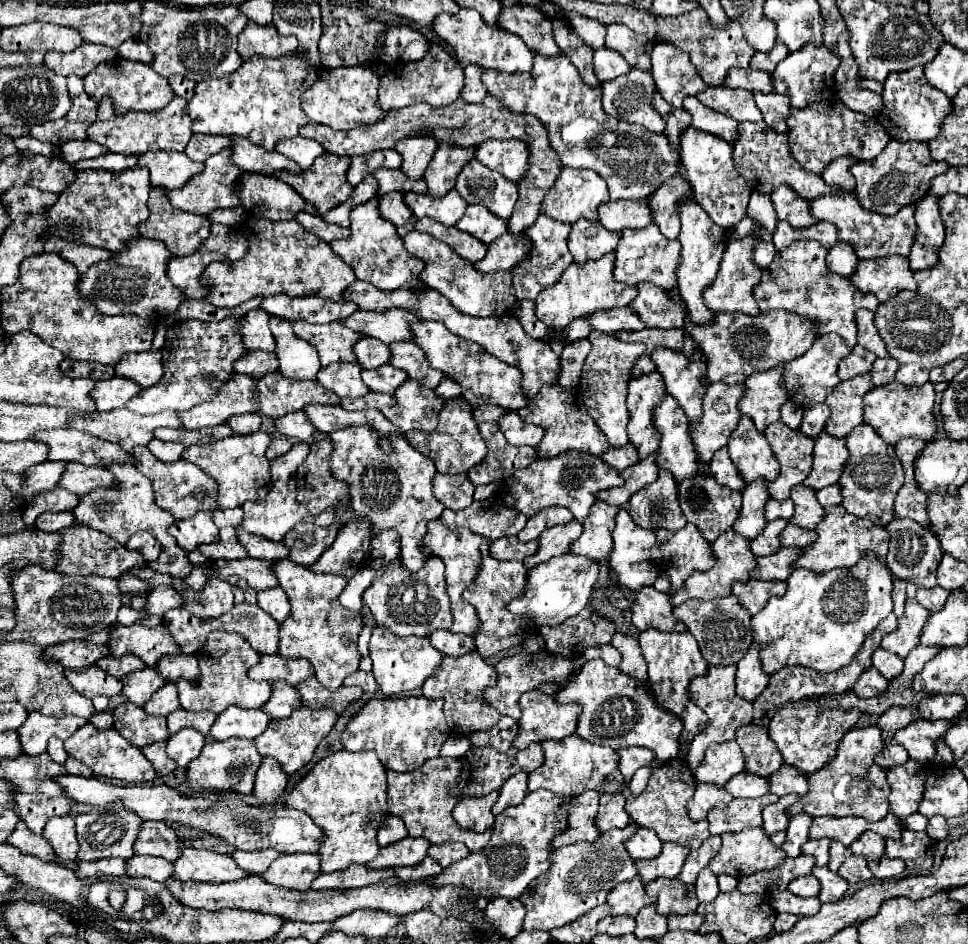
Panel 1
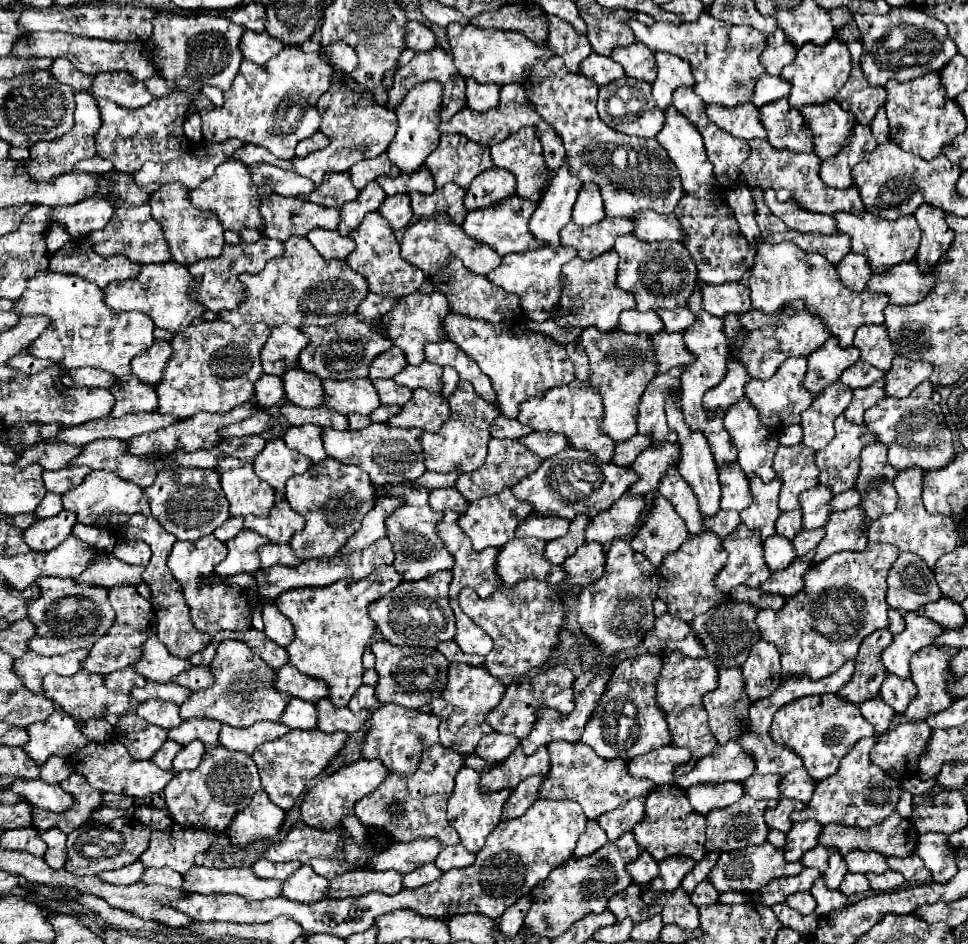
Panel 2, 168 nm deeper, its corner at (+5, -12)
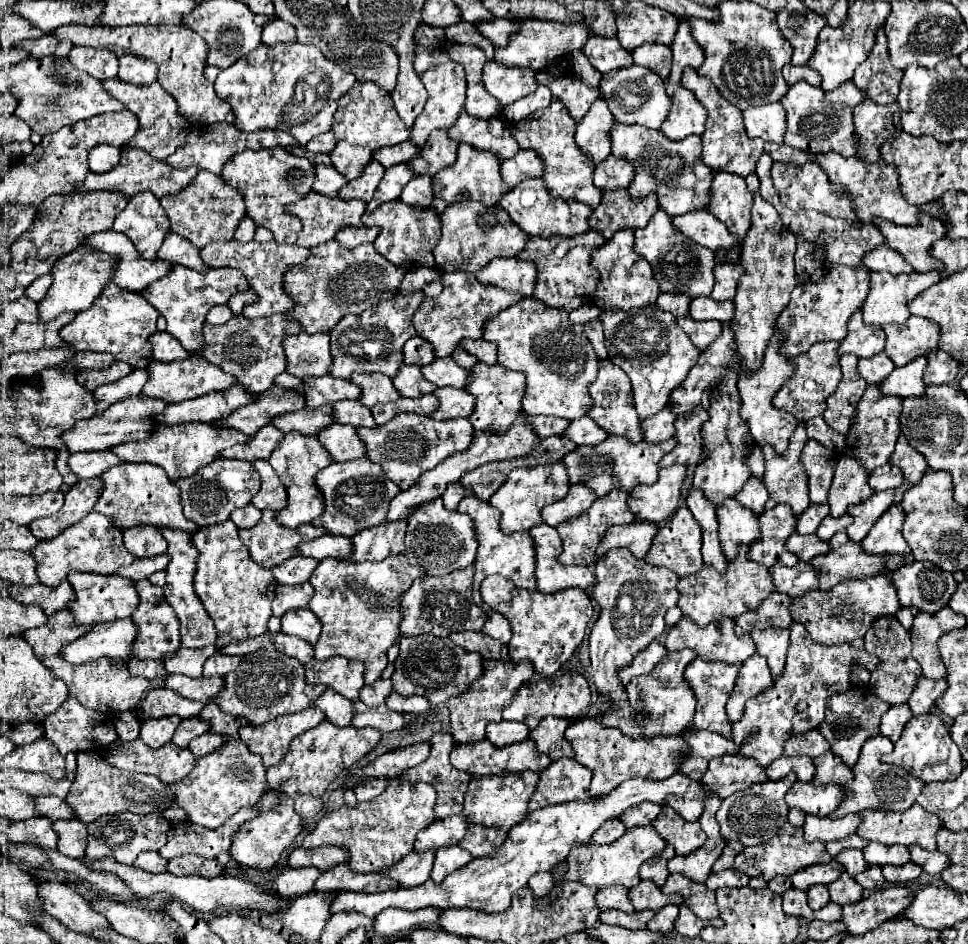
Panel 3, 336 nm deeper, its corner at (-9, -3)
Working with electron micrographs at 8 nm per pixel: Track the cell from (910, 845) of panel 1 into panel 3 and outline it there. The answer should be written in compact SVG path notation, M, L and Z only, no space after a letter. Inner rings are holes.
M912 845L912 847L908 847L910 849L910 855L912 855L912 861L914 863L918 863L926 873L930 873L930 875L936 875L936 873L940 873L942 869L946 869L948 867L948 863L950 863L950 859L944 855L944 853L940 853L940 851L924 851L922 847L918 847L918 845Z

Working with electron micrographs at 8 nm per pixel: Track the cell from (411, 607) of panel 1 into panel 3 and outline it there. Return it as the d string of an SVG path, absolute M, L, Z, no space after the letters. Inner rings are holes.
M466 567L462 571L452 571L450 575L424 575L418 577L412 587L402 593L402 623L400 633L404 637L432 633L438 637L448 637L458 631L480 631L486 613L472 603L472 575L474 567Z

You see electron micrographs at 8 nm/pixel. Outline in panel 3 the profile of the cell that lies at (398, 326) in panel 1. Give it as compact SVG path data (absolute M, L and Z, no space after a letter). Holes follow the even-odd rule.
M454 273L454 277L446 275L444 277L444 291L438 295L438 297L424 297L422 305L418 307L418 311L414 311L414 329L418 333L418 337L430 341L430 345L434 347L434 355L436 357L450 357L452 351L458 347L458 341L464 339L464 337L470 337L470 339L482 339L482 327L484 327L484 321L494 317L498 311L506 309L508 305L514 305L520 301L520 295L518 293L508 293L504 289L498 289L498 287L492 287L492 285L480 285L472 273Z

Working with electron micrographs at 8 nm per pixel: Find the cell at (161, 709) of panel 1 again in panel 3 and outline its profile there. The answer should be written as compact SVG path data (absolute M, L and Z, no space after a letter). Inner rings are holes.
M158 687L152 689L146 699L142 699L142 703L136 709L136 715L140 719L156 719L156 717L166 717L166 715L178 715L182 719L188 717L196 717L202 711L202 703L192 701L192 699L184 699L178 693Z

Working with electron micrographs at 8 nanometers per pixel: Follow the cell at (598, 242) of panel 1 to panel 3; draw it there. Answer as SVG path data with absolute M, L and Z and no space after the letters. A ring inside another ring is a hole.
M626 189L604 191L602 203L590 215L590 227L610 241L612 235L622 229L646 227L656 209L658 203L654 195L648 195L642 201L632 201Z

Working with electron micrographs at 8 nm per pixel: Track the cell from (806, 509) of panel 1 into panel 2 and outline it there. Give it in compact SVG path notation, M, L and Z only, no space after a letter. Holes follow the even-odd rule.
M822 484L810 488L808 492L804 492L804 496L800 496L804 528L806 530L820 528L828 522L828 516L832 512L830 510L830 500L832 498L834 498L834 494L830 492L830 488L826 488Z

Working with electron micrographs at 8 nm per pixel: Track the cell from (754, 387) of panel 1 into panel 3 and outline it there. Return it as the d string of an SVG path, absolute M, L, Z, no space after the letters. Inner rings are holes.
M824 341L824 343L812 345L810 351L792 357L790 361L794 365L794 373L790 375L790 379L776 393L774 405L778 409L784 409L784 411L792 413L800 421L808 421L816 415L822 415L824 407L826 407L826 397L836 391L836 387L842 379L836 347L838 347L838 341Z

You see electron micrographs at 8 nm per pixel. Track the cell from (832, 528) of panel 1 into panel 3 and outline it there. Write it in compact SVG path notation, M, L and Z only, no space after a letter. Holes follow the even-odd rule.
M886 489L882 493L874 493L870 499L858 505L850 505L848 513L854 521L846 529L848 539L854 543L860 543L868 535L868 531L874 527L874 523L880 519L880 515L892 505L892 501L894 501L894 491Z

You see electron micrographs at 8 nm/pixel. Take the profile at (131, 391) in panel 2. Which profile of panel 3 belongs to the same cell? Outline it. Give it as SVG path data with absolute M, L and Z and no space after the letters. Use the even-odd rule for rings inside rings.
M190 355L184 361L174 361L174 363L152 361L148 365L148 375L150 375L150 379L146 381L146 387L142 389L142 393L152 397L152 399L162 399L164 403L180 403L186 399L196 399L196 397L202 397L206 393L224 391L224 389L234 385L232 375L226 375L224 371L206 363L206 359L202 359L198 355Z

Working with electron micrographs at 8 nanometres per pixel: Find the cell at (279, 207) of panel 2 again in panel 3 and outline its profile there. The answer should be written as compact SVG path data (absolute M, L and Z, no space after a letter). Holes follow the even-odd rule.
M314 191L310 195L298 199L298 203L290 203L290 207L286 207L286 211L290 211L290 215L296 215L304 225L302 233L298 235L296 245L302 245L302 247L308 247L308 249L330 241L340 227L362 227L360 217L364 215L364 209L366 209L366 203L360 201L360 199L344 201L344 199L326 197L326 195L314 193Z

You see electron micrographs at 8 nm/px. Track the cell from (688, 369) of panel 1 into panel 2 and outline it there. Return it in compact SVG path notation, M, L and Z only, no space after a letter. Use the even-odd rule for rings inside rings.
M674 392L668 400L666 406L666 416L668 416L668 426L678 434L678 444L682 448L682 456L680 456L680 464L678 464L678 472L682 474L682 478L690 484L690 488L694 490L694 494L698 496L698 506L700 512L704 516L716 516L720 510L720 482L718 482L718 472L716 472L716 464L712 460L712 452L708 448L708 442L704 440L704 434L700 432L692 432L686 424L684 424L684 416L680 412L680 392Z

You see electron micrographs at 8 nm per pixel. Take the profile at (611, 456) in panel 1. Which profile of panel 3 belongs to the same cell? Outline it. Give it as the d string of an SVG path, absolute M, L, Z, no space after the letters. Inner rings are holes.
M664 407L662 411L658 411L650 419L644 419L640 423L644 441L660 443L660 441L666 441L666 439L674 437L674 421L676 421L676 415L668 407Z

